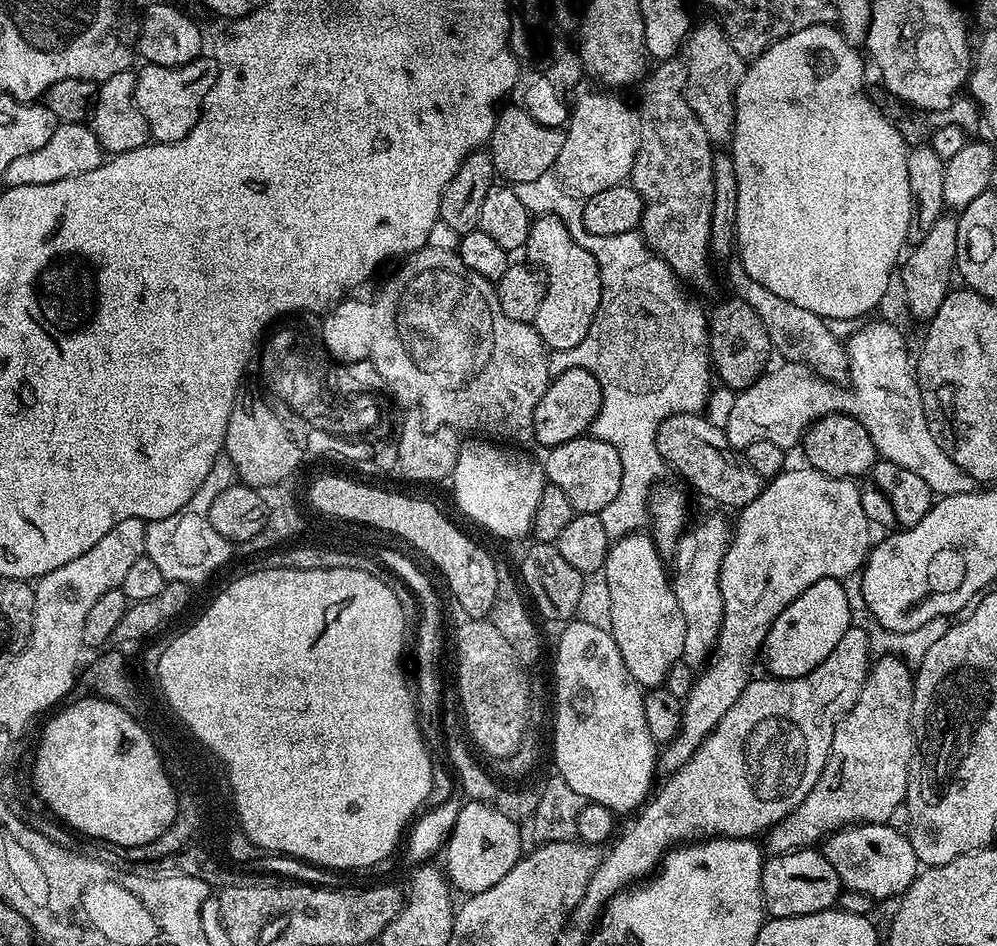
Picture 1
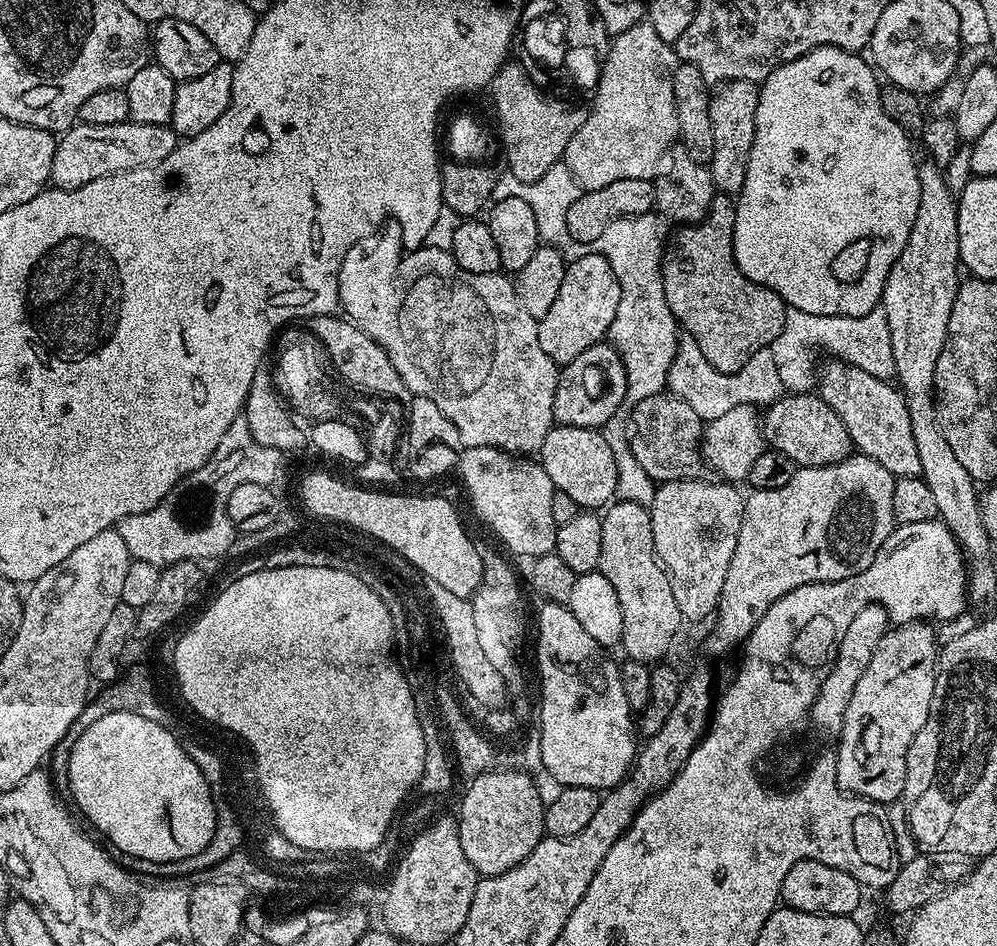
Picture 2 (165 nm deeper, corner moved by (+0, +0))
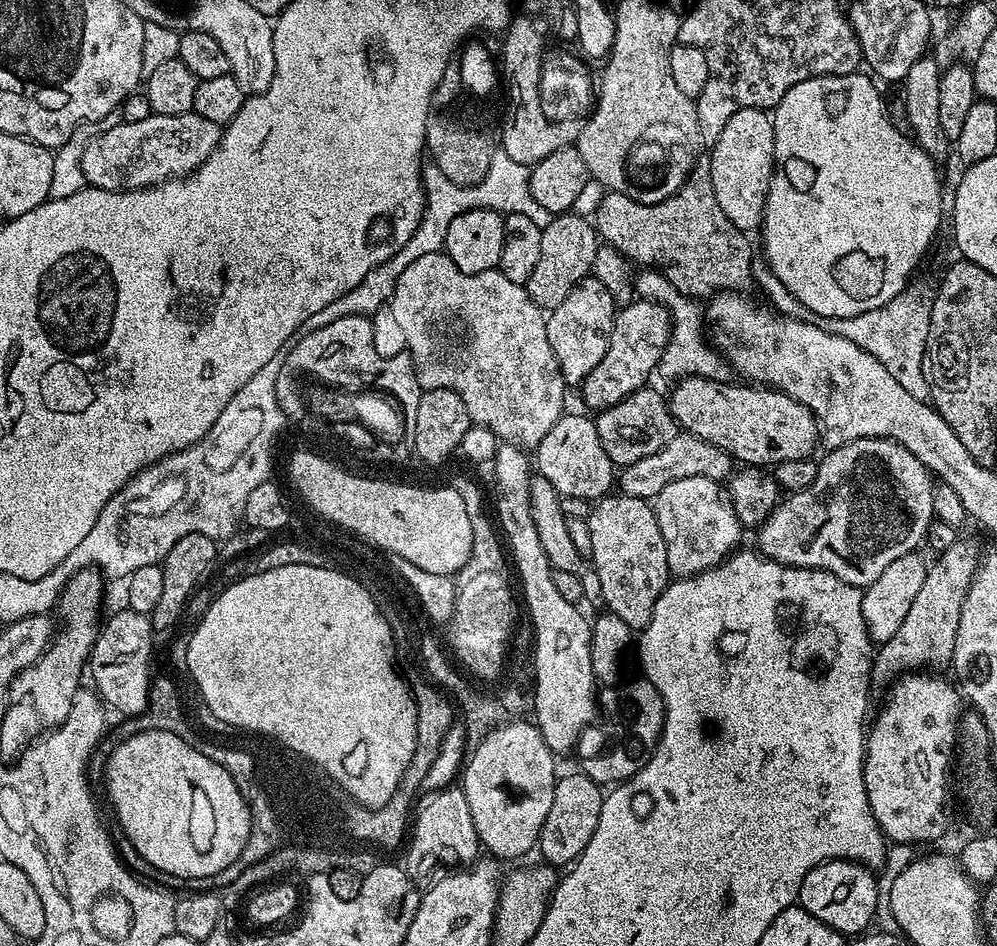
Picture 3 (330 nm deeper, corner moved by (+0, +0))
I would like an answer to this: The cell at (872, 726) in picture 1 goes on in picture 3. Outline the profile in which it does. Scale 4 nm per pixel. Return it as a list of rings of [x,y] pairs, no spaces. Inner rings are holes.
[[[958,538],[945,552],[935,557],[936,561],[933,559],[929,563],[926,582],[922,582],[922,590],[918,590],[918,595],[914,597],[902,626],[898,626],[895,634],[887,642],[879,645],[875,653],[874,663],[870,668],[870,676],[875,683],[877,680],[878,683],[887,685],[913,670],[940,670],[943,664],[944,667],[951,665],[954,638],[958,638],[958,616],[962,610],[962,602],[966,602],[966,590],[970,590],[970,582],[980,564],[981,554],[981,549],[978,550],[974,541]]]

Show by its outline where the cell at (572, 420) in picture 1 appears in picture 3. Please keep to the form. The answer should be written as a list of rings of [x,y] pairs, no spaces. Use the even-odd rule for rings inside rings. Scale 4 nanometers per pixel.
[[[636,298],[625,303],[617,311],[608,349],[606,354],[602,354],[602,362],[598,362],[598,366],[594,366],[594,370],[586,374],[583,384],[579,385],[578,392],[585,406],[603,410],[645,387],[651,381],[648,379],[657,371],[670,334],[671,315],[655,300]]]

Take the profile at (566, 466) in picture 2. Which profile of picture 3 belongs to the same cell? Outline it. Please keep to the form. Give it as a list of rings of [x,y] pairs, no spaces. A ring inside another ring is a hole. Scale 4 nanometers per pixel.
[[[562,414],[554,426],[538,442],[534,450],[534,468],[539,476],[554,486],[557,496],[586,498],[593,502],[604,499],[614,488],[614,465],[602,450],[602,438],[598,438],[595,419],[588,416]]]

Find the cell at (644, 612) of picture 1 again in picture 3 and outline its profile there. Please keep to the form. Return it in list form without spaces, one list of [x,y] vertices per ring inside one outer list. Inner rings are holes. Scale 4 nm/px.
[[[609,494],[595,501],[590,518],[590,563],[598,574],[600,600],[609,612],[618,614],[626,626],[643,630],[654,614],[654,606],[670,582],[666,542],[658,530],[655,507],[642,498]]]

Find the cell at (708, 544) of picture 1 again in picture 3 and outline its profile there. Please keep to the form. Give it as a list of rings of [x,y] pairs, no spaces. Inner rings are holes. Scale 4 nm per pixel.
[[[678,478],[654,498],[658,530],[666,542],[666,562],[673,577],[696,576],[717,568],[737,551],[742,525],[721,481],[710,478]]]

